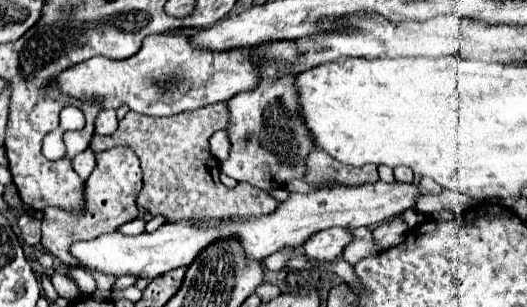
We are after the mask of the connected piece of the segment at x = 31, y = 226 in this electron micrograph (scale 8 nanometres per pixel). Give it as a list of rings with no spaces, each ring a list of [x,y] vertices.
[[[24,214],[24,216],[20,216],[18,224],[20,224],[20,230],[22,230],[26,244],[38,244],[40,242],[40,220],[34,220],[34,218]]]

